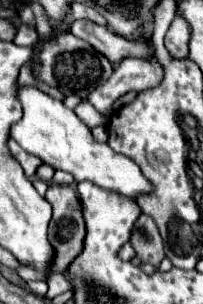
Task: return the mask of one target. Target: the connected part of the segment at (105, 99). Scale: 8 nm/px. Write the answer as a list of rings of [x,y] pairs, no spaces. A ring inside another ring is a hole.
[[[128,58],[120,62],[120,66],[114,70],[114,74],[96,90],[88,94],[88,102],[100,110],[102,114],[110,116],[114,112],[112,104],[124,96],[130,90],[144,90],[148,86],[156,86],[160,82],[162,70],[156,58],[150,62],[138,60],[138,58]]]

